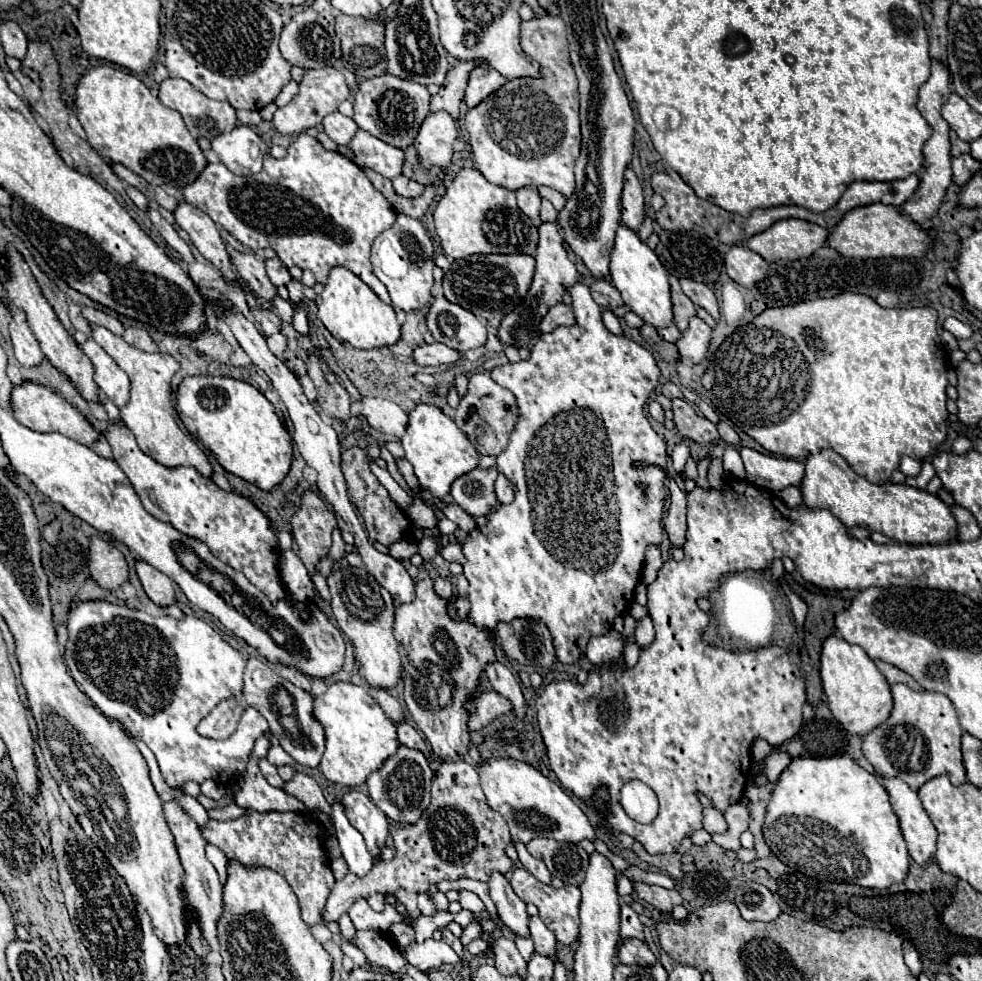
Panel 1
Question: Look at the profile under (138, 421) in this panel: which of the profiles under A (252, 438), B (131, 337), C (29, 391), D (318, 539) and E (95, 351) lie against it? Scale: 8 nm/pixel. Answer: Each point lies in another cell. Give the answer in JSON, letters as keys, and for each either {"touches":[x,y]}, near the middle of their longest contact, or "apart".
{"A":{"touches":[194,439]},"B":{"touches":[136,347]},"C":"apart","D":"apart","E":{"touches":[118,366]}}

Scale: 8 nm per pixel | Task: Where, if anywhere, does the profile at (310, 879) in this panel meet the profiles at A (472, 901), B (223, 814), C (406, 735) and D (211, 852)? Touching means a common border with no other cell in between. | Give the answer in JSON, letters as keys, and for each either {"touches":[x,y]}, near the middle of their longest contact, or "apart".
{"A":"apart","B":{"touches":[228,820]},"C":"apart","D":{"touches":[219,849]}}

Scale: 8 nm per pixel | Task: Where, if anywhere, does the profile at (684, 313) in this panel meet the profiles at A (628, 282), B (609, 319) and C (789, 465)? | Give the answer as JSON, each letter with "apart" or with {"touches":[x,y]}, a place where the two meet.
{"A":{"touches":[671,299]},"B":"apart","C":"apart"}

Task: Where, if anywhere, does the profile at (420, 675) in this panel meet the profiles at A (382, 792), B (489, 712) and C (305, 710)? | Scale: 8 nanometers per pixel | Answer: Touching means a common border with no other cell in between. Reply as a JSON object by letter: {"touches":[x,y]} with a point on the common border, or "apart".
{"A":{"touches":[430,766]},"B":{"touches":[466,723]},"C":"apart"}

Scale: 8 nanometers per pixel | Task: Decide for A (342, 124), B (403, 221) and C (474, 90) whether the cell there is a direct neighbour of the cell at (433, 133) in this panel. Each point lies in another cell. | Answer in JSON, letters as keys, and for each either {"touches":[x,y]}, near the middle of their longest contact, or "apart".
{"A":"apart","B":"apart","C":"apart"}

